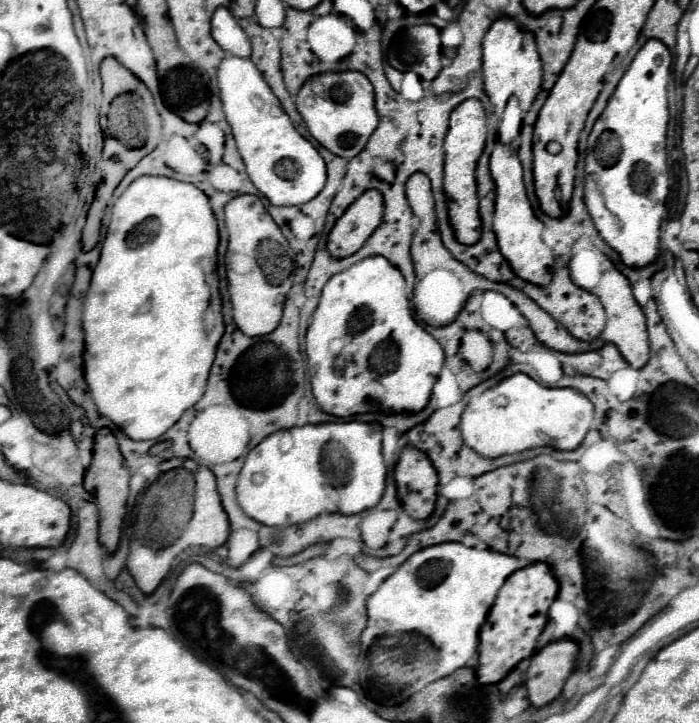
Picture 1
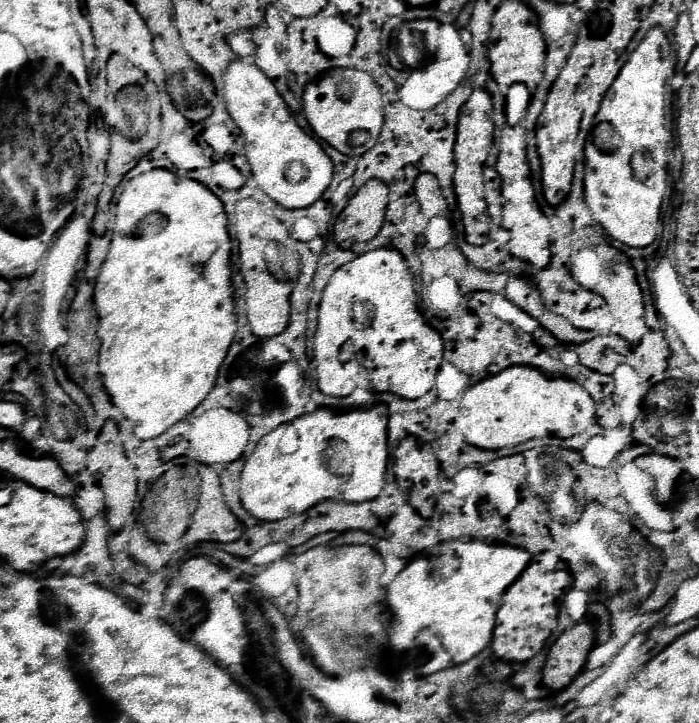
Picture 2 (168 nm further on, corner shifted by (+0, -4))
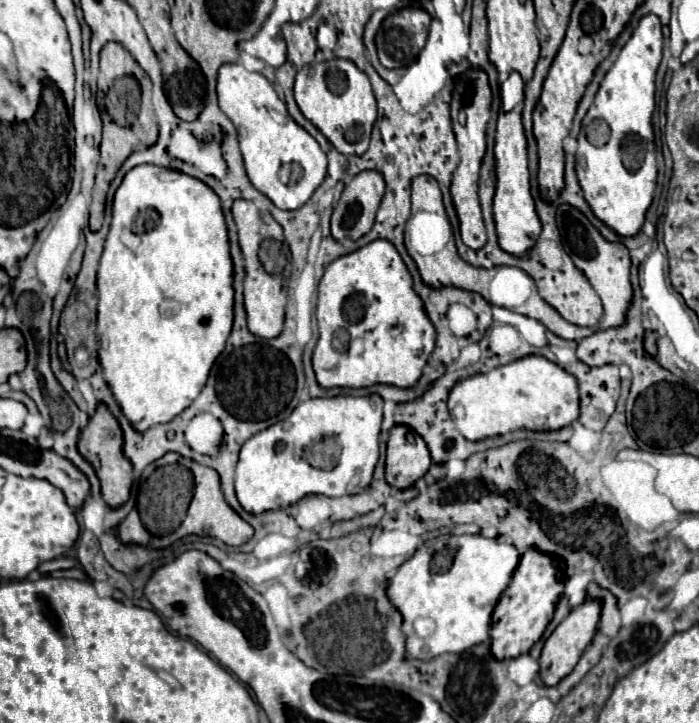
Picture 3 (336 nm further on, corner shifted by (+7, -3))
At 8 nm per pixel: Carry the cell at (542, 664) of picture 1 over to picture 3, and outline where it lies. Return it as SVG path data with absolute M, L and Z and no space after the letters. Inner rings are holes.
M586 600L584 604L574 608L544 642L540 666L548 666L548 672L556 678L568 676L590 644L596 632L598 618L600 604L594 600Z

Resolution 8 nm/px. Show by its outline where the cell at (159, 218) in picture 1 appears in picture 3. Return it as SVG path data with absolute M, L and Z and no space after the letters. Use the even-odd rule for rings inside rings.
M162 166L132 168L112 202L112 224L98 266L98 362L104 380L118 400L134 430L146 432L154 424L170 422L204 388L208 374L232 330L232 260L228 230L220 200L204 182ZM124 232L138 236L138 246L128 246Z

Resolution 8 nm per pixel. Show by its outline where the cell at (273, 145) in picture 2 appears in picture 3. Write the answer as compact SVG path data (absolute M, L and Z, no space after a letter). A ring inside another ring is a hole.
M224 64L218 72L216 90L218 90L220 110L232 120L232 124L238 130L238 142L250 182L264 196L268 196L280 210L296 210L302 204L306 204L326 176L326 164L328 164L326 154L320 150L318 142L288 116L286 104L278 98L274 86L260 72L250 72L240 64Z

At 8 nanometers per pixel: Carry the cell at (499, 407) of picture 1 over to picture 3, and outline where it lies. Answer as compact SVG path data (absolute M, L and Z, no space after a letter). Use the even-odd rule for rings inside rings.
M524 356L486 374L460 380L450 396L448 408L456 430L470 442L502 436L514 430L560 430L580 418L578 384L572 374L542 356Z

